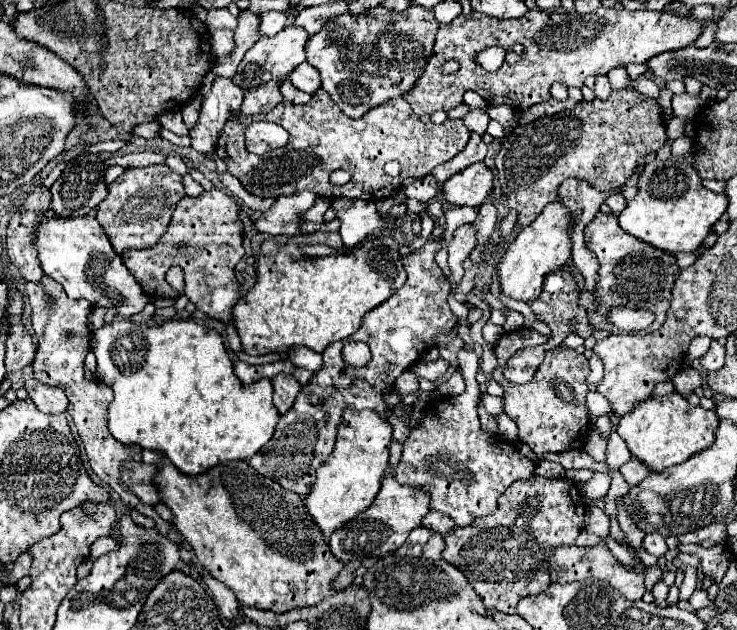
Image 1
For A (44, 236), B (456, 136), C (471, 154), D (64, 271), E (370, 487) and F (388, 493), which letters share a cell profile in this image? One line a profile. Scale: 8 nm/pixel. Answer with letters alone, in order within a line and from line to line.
A D
B
C
E
F

